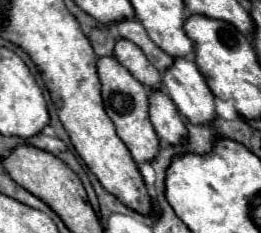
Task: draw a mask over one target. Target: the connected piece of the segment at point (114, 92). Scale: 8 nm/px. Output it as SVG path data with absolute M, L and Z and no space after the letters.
M99 57L97 59L97 75L101 79L101 95L105 103L105 111L115 125L117 135L127 145L135 161L151 161L157 155L159 139L147 115L147 95L149 89L141 85L115 57Z

